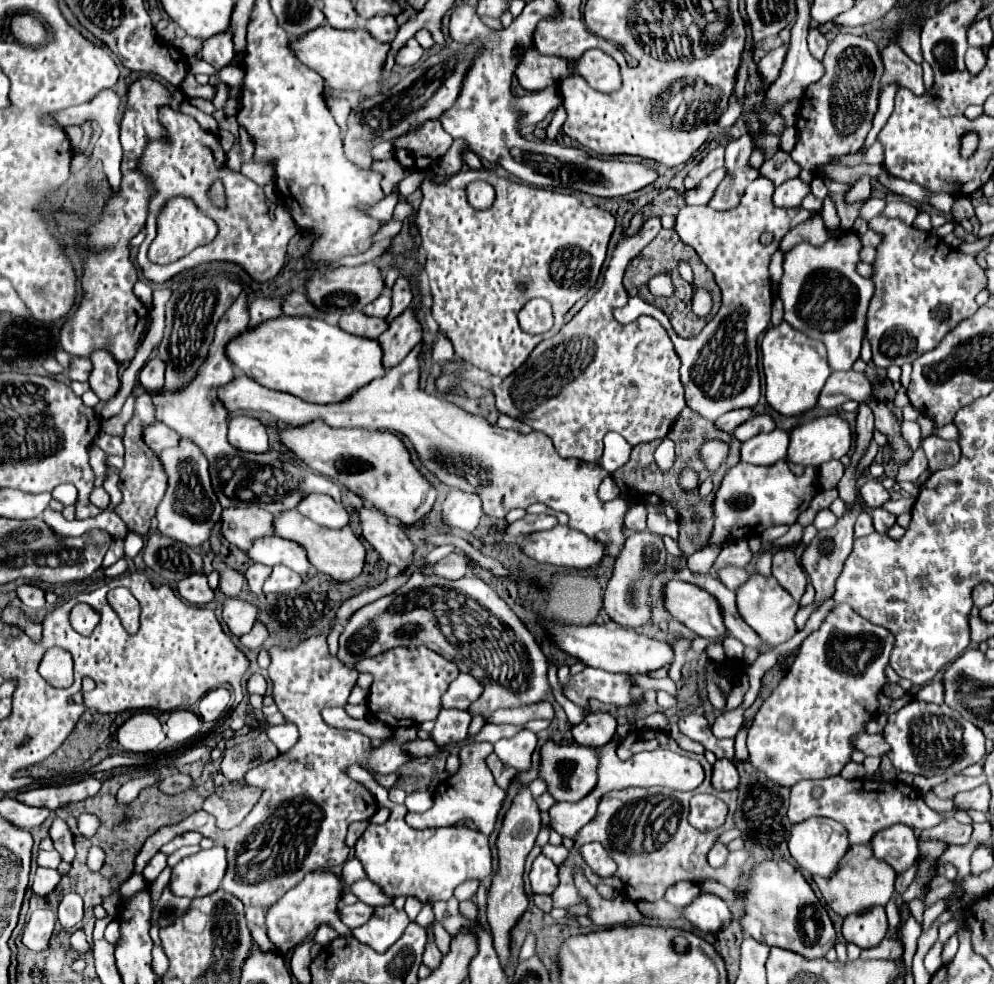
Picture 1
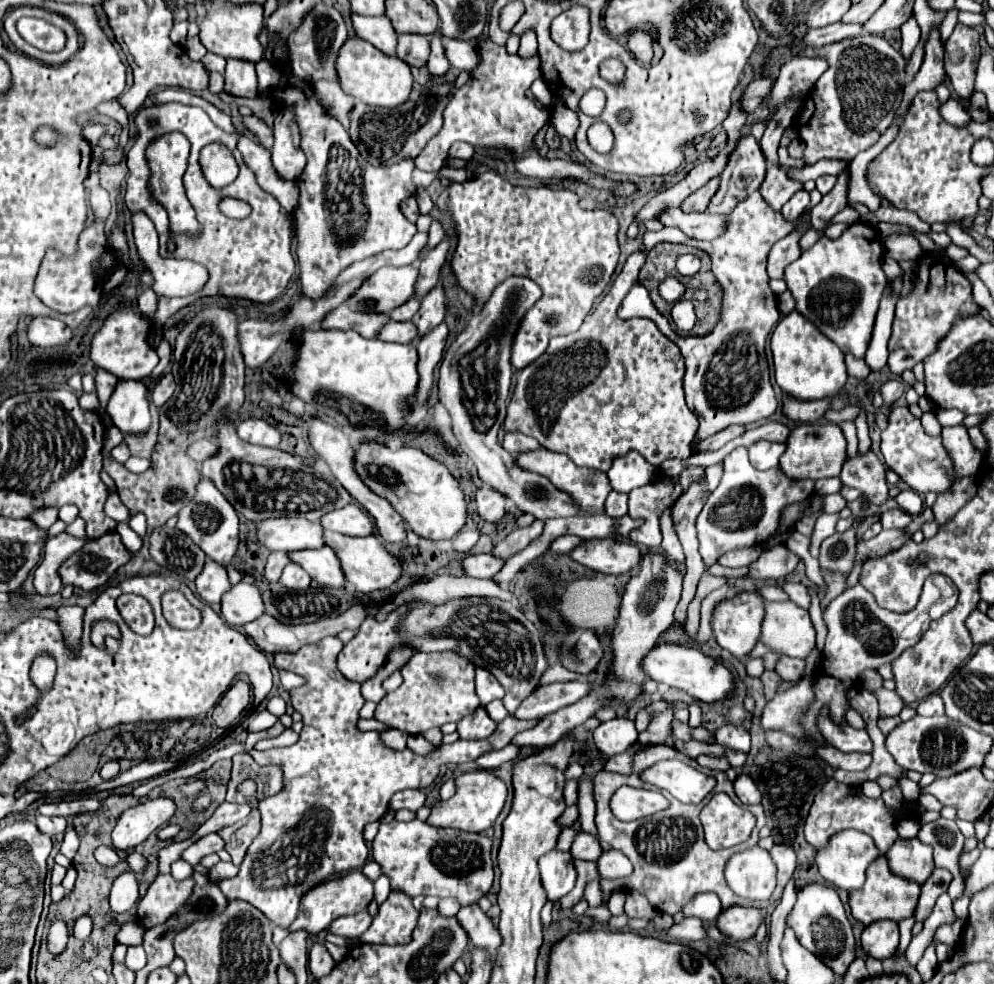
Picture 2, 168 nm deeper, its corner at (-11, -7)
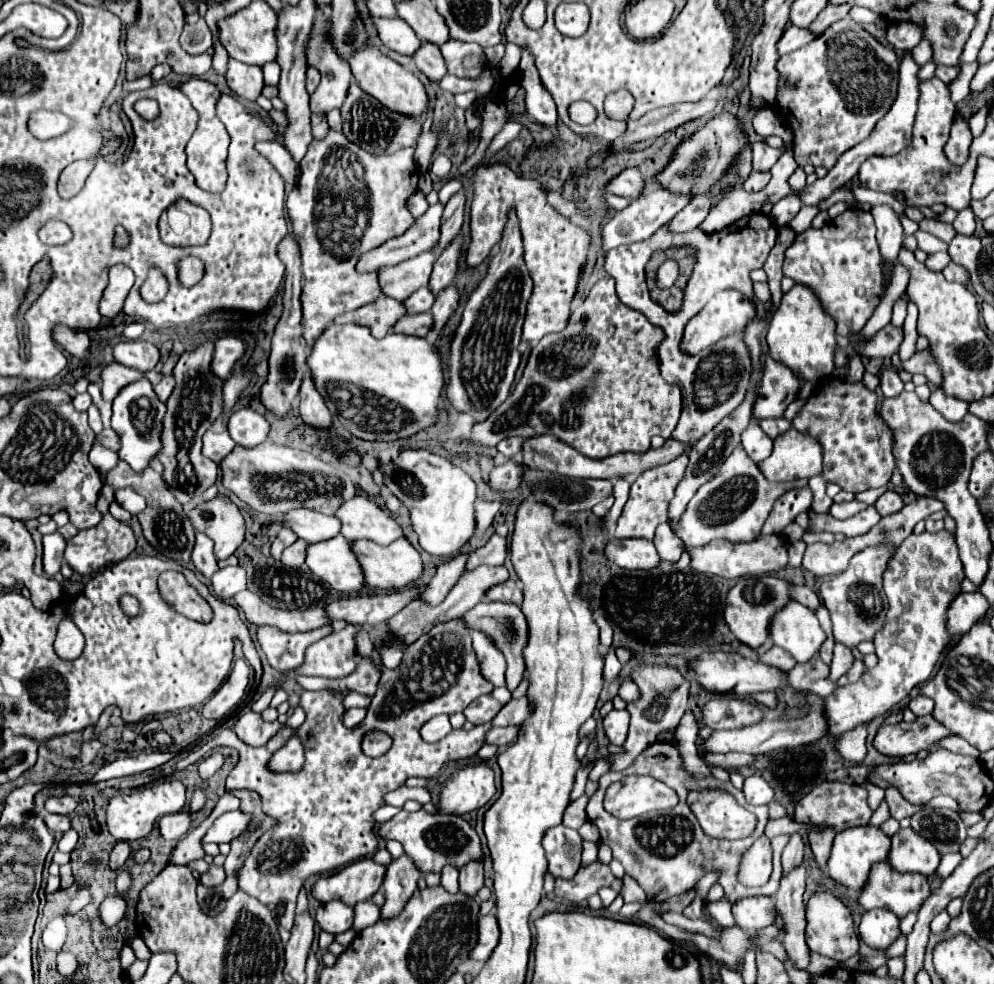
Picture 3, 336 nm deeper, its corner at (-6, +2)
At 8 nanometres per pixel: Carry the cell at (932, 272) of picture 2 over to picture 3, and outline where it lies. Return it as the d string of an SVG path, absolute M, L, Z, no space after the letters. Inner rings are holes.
M887 324L867 344L861 346L861 354L863 356L871 356L871 358L873 356L877 356L877 358L891 358L899 350L903 338L905 338L903 328Z

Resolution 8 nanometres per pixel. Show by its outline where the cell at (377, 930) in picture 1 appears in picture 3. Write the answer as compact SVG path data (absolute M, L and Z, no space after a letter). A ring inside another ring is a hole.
M405 854L387 866L385 880L383 880L385 904L381 908L381 920L395 918L397 914L401 914L401 910L405 908L405 902L417 890L419 878L421 878L421 872Z

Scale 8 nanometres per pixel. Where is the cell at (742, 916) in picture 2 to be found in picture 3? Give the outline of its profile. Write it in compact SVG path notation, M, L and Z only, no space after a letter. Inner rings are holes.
M767 896L743 898L733 904L733 918L735 924L747 932L757 932L777 918L777 910Z

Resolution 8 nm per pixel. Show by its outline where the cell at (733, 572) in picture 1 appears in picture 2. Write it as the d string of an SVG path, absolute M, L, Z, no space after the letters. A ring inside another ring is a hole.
M778 585L762 587L762 589L758 589L758 593L760 593L766 601L786 601L786 599L790 599L790 597L784 593L784 589L778 587Z

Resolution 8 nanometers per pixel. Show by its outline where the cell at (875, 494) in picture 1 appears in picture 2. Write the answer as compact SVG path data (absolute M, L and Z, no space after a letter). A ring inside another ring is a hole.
M872 451L848 457L842 465L840 481L846 487L858 489L874 505L882 505L888 499L886 467Z

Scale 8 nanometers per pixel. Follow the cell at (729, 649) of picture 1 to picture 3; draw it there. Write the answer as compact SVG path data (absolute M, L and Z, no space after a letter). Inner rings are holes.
M787 602L769 626L769 640L787 650L797 662L807 662L819 652L825 632L817 616L799 602Z

